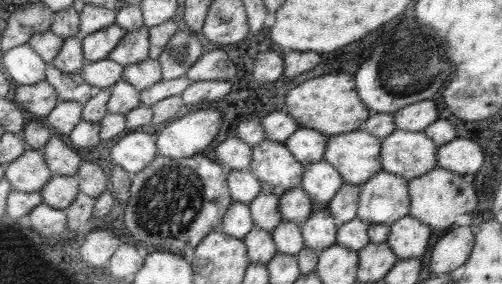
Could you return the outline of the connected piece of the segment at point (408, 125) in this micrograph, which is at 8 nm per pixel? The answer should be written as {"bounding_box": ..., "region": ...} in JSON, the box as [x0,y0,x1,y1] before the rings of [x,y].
{"bounding_box":[392,99,440,132],"region":[[[432,99],[415,101],[415,103],[397,109],[392,114],[397,130],[411,132],[423,132],[429,124],[440,117],[437,113],[437,105]]]}

